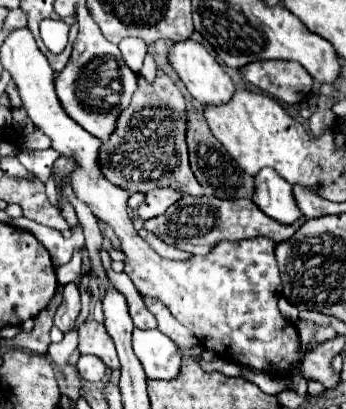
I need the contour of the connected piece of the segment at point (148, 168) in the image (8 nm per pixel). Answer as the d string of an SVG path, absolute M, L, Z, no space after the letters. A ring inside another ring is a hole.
M159 68L157 78L147 82L139 76L131 104L119 114L113 134L99 148L99 166L103 176L133 192L149 192L153 188L175 188L183 194L201 196L203 188L189 166L187 154L187 108L183 94L175 82Z

